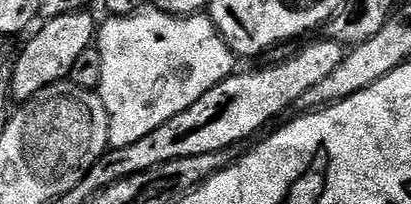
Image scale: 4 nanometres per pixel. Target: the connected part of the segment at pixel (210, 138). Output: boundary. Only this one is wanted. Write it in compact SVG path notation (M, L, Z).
M326 37L321 41L288 63L269 67L265 71L255 71L252 75L232 75L221 89L210 91L185 113L173 117L173 121L161 125L161 129L157 129L141 142L128 146L124 159L119 159L116 163L108 162L107 172L103 175L104 184L118 185L148 173L155 173L168 163L181 161L185 157L201 157L205 153L218 151L227 153L230 152L230 147L253 138L266 123L271 123L278 115L285 114L294 103L298 104L315 85L325 81L343 63L344 44L335 43Z

